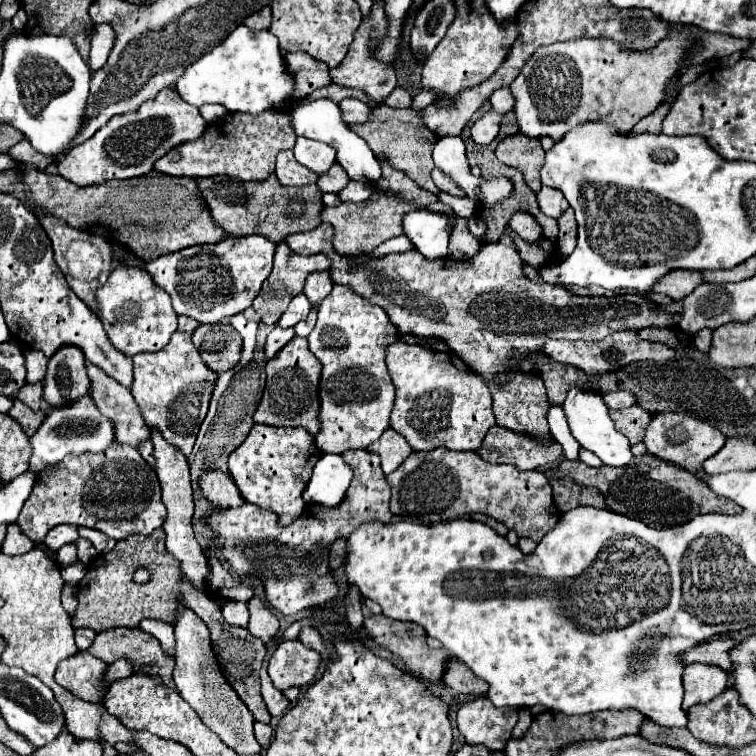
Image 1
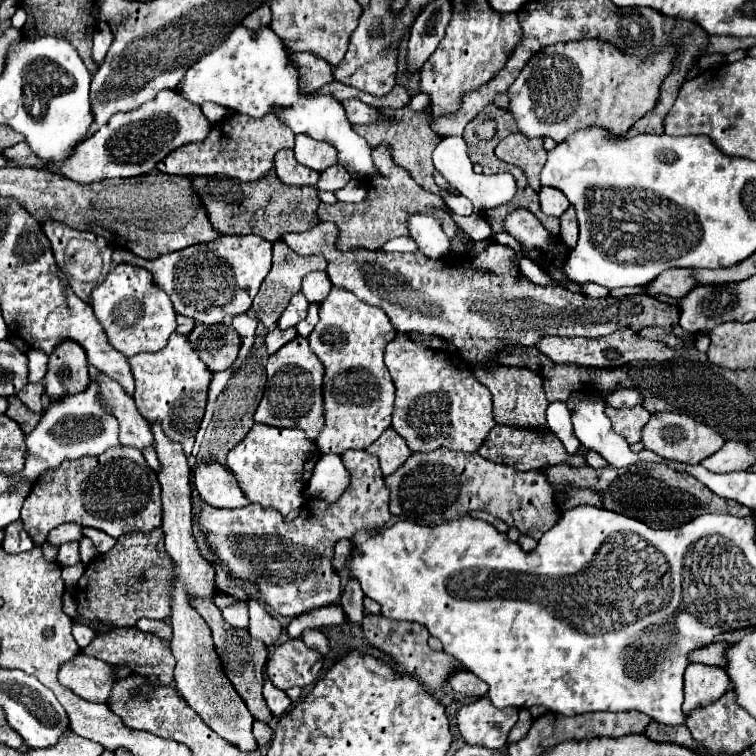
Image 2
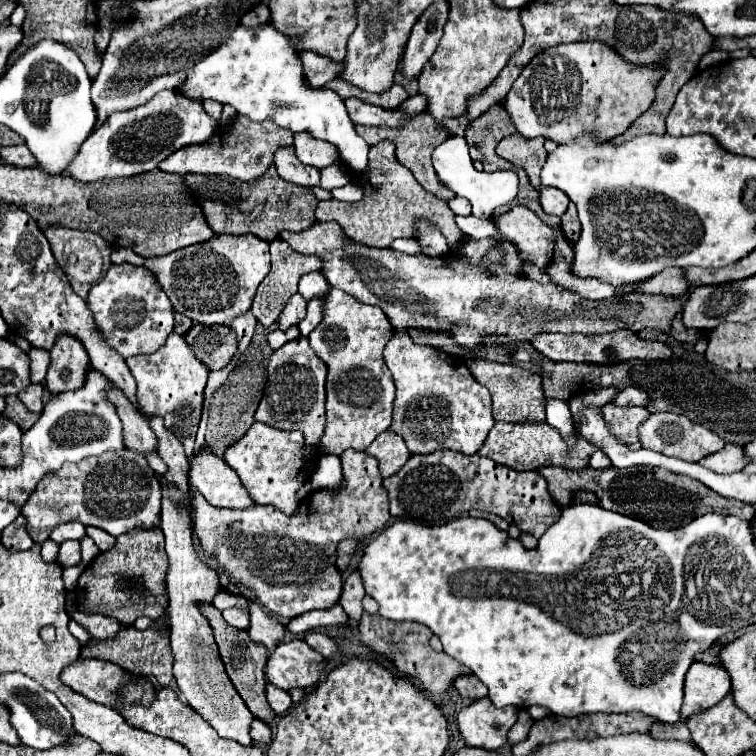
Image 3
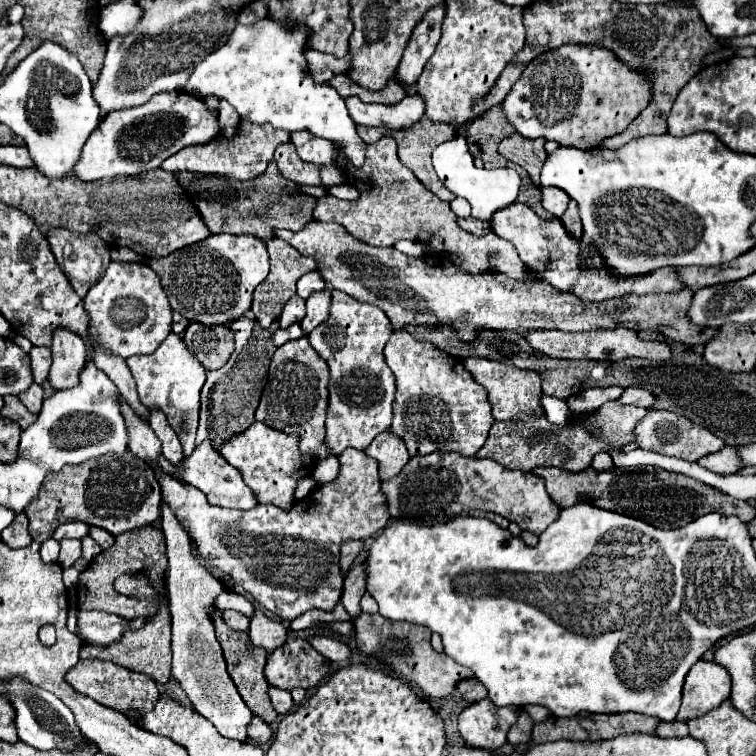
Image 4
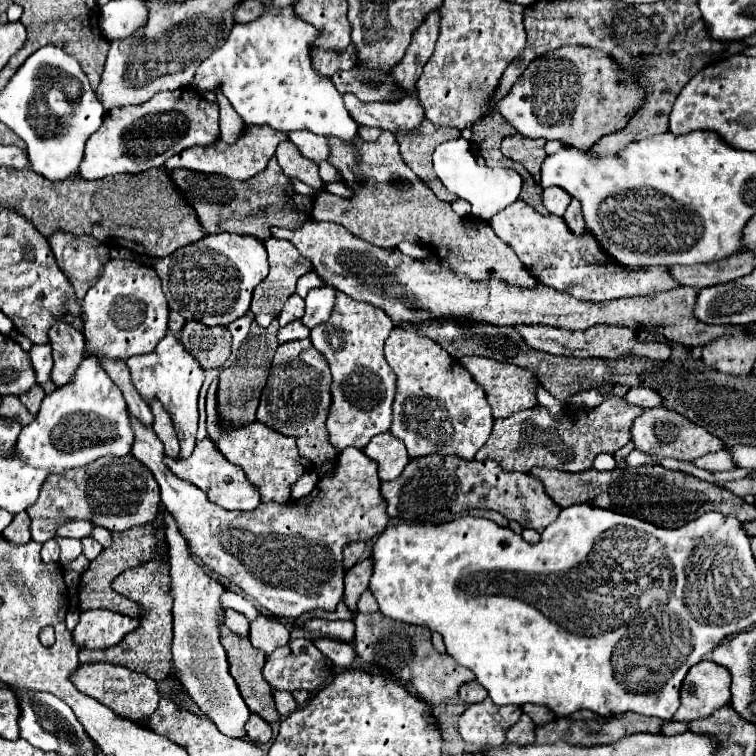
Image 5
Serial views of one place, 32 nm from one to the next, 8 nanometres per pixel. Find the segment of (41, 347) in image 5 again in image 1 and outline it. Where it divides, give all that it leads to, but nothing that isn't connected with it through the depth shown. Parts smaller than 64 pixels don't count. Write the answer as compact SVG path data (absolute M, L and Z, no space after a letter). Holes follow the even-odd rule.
M24 350L24 358L26 358L26 382L28 384L42 382L46 374L48 358L36 350Z

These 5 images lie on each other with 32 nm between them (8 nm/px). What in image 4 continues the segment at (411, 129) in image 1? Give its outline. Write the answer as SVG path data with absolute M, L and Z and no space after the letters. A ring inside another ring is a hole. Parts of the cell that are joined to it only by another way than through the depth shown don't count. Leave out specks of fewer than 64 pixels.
M424 114L416 124L412 124L410 128L404 128L404 130L358 126L358 136L360 136L366 144L374 144L374 142L378 142L382 136L392 136L392 138L396 140L396 144L398 144L398 158L400 158L400 162L402 162L404 166L408 166L408 168L416 174L416 178L418 178L430 192L434 192L434 194L436 194L440 200L444 200L444 202L450 202L450 200L454 200L456 196L454 196L448 188L444 188L444 184L440 184L440 180L438 180L438 176L436 176L434 168L432 168L430 156L432 156L434 146L442 144L444 140L450 140L450 136L454 136L454 134L456 134L456 130L454 130L452 126L448 126L448 124L436 124L436 122L432 122L426 114Z

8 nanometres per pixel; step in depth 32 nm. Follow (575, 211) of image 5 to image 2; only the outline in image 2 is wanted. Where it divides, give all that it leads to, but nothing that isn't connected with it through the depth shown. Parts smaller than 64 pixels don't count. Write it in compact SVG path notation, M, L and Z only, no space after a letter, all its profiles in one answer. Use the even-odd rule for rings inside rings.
M570 206L564 216L560 216L560 242L564 244L564 248L574 250L576 246L576 240L578 240L578 220L576 220L576 212L574 208Z

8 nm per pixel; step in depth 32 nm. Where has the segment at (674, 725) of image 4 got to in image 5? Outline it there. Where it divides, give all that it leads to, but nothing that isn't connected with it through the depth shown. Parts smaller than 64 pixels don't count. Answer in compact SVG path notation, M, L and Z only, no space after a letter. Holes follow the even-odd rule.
M664 722L662 728L660 728L660 734L664 736L676 736L676 734L682 734L688 730L688 724L684 722Z

